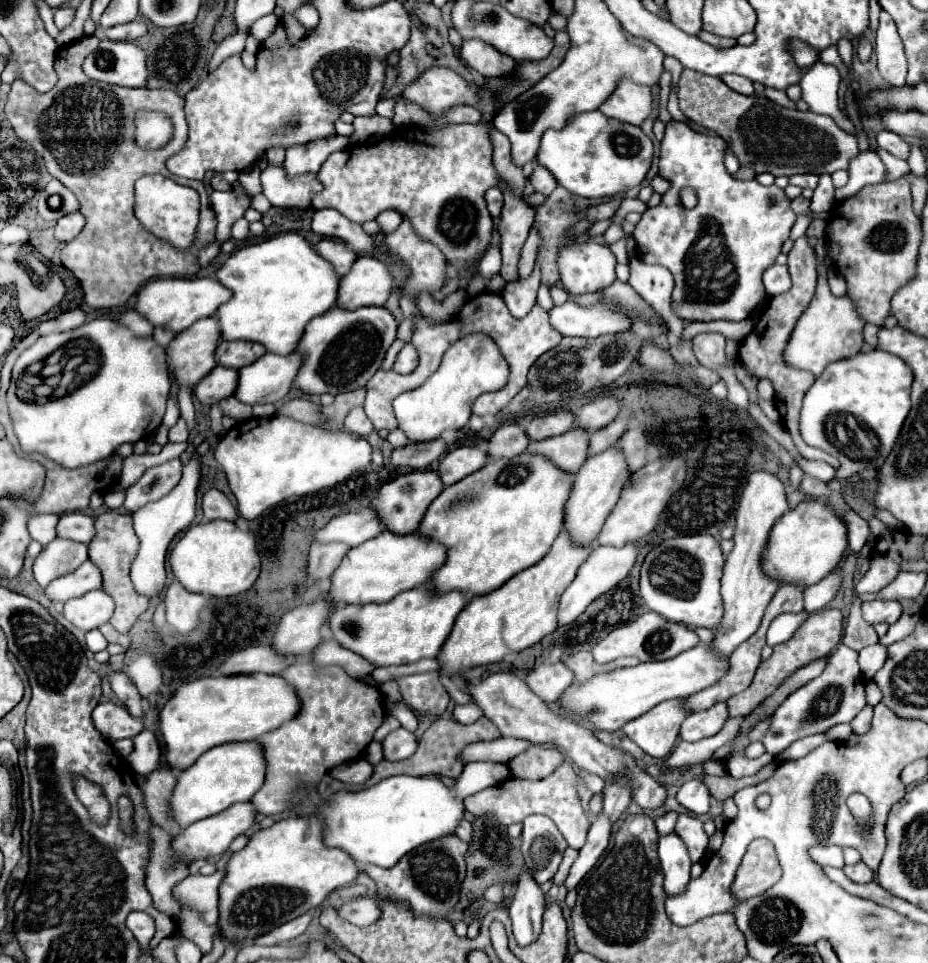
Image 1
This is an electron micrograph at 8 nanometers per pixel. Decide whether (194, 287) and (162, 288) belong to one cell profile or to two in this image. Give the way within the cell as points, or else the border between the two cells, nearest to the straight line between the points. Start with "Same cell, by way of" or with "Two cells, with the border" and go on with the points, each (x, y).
Same cell, by way of (178, 290)

